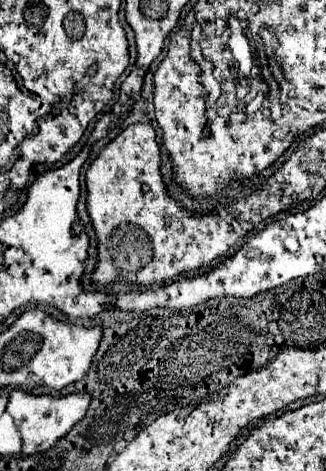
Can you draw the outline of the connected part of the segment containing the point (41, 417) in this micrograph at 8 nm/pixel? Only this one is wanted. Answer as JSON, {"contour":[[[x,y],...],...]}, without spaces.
{"contour":[[[22,390],[11,391],[7,403],[7,413],[15,417],[22,437],[23,455],[35,455],[51,449],[69,429],[85,415],[89,407],[89,393],[69,393],[69,395],[29,395]]]}

